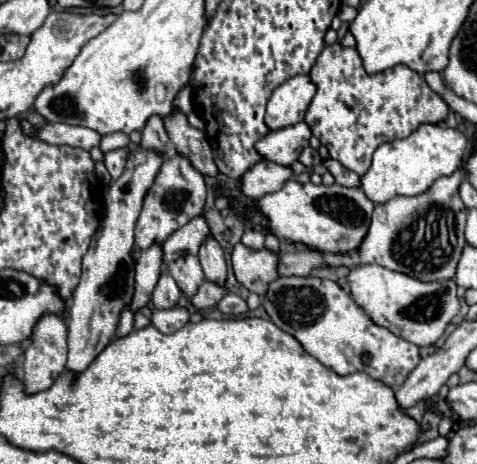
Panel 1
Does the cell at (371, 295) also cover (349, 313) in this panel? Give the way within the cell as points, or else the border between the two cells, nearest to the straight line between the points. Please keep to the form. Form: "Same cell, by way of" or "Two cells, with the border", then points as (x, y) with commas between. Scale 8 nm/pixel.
Two cells, with the border (345, 286), (352, 295), (354, 302), (361, 306), (361, 309), (364, 309), (365, 313), (378, 326), (383, 326), (385, 329), (390, 330), (390, 332)

